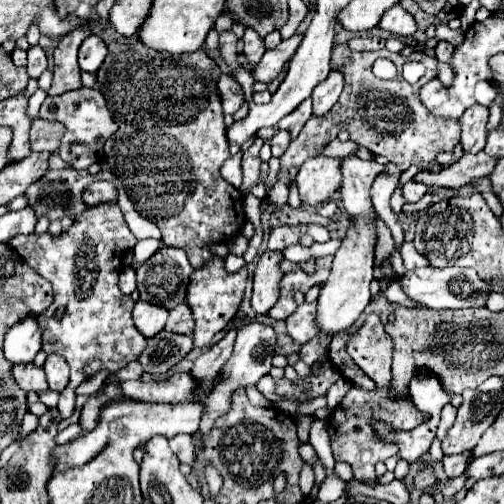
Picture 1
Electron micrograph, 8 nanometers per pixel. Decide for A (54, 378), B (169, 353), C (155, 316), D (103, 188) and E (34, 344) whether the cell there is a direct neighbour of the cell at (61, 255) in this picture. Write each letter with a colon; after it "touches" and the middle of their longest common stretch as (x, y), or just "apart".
A: touches (67, 367)
B: touches (142, 349)
C: touches (134, 323)
D: touches (102, 204)
E: touches (39, 333)

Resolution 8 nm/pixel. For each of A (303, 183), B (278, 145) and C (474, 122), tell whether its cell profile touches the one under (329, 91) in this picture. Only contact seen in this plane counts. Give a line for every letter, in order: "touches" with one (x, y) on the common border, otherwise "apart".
A: apart
B: apart
C: apart

